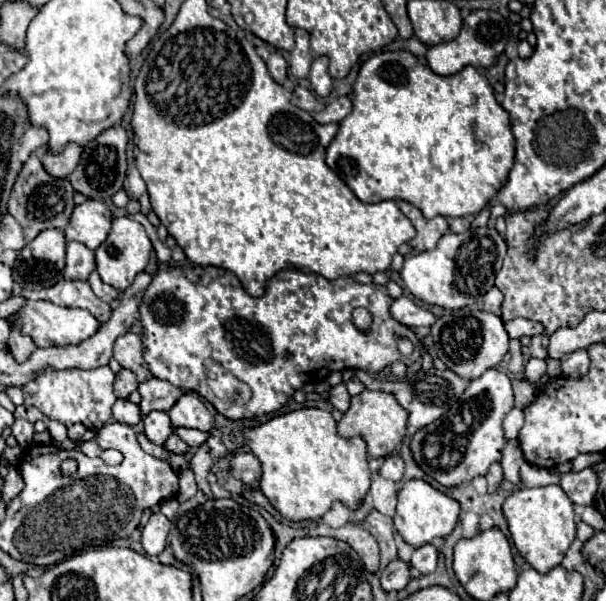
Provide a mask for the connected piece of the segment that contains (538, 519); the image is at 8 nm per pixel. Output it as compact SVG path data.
M561 486L519 488L503 504L503 514L509 522L509 532L521 556L541 574L559 566L569 544L575 540L575 510L571 498Z

